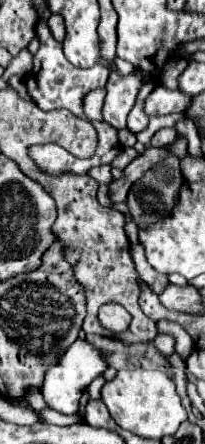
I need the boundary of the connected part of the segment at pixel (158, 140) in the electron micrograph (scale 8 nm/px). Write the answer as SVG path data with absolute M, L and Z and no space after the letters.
M163 128L152 137L150 144L153 147L163 147L171 144L177 137L177 131L174 128Z

